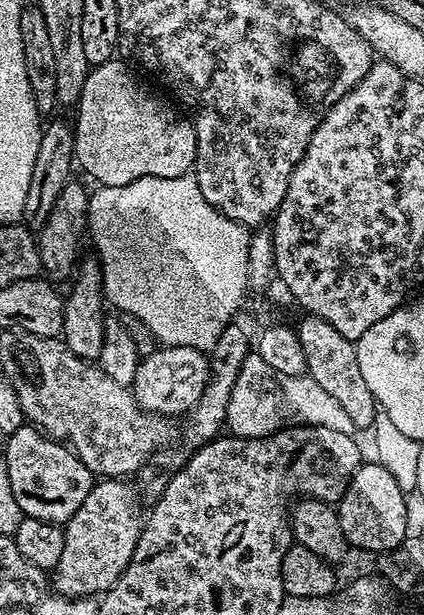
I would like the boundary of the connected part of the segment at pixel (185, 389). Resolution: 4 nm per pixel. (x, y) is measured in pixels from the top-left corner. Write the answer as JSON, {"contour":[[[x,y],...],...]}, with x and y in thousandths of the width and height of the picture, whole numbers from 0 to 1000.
{"contour":[[[375,564],[363,576],[337,579],[325,589],[325,602],[316,611],[311,637],[318,652],[333,665],[344,665],[354,672],[368,672],[375,678],[410,681],[410,676],[436,675],[448,670],[448,663],[481,642],[481,633],[495,621],[495,582],[474,567],[453,564]]]}

